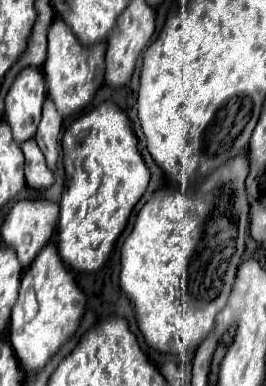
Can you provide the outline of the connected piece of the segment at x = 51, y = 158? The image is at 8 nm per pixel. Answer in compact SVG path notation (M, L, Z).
M46 97L44 109L42 109L42 121L40 121L38 131L36 131L36 143L38 143L40 151L44 153L50 169L56 167L58 153L60 153L60 145L58 145L60 129L62 129L62 117L60 117L52 97Z

